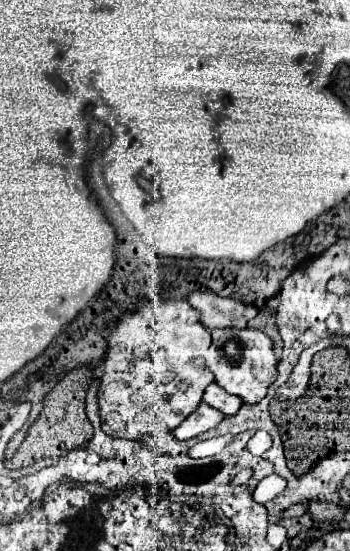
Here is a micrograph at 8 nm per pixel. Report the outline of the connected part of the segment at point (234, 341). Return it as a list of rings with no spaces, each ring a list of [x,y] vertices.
[[[215,329],[211,331],[213,343],[207,351],[207,369],[213,373],[215,383],[231,395],[251,405],[267,395],[269,385],[277,379],[277,359],[273,355],[271,339],[259,329]]]

